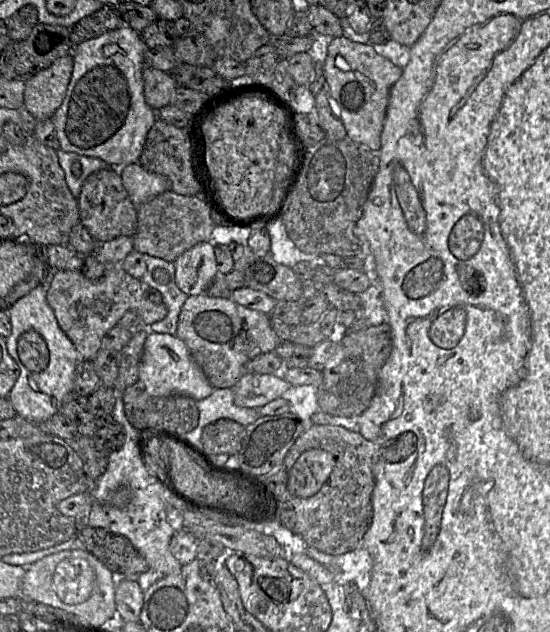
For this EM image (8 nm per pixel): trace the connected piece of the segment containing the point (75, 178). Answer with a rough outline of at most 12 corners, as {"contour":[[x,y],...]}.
{"contour":[[65,152],[57,157],[74,198],[92,173],[110,168],[100,158]]}

